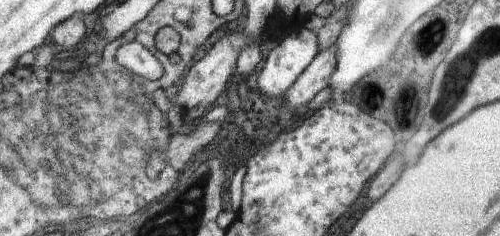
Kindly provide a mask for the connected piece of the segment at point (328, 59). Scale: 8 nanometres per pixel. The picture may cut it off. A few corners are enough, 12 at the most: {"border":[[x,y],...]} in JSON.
{"border":[[336,42],[319,50],[290,86],[291,110],[309,104],[337,66]]}

